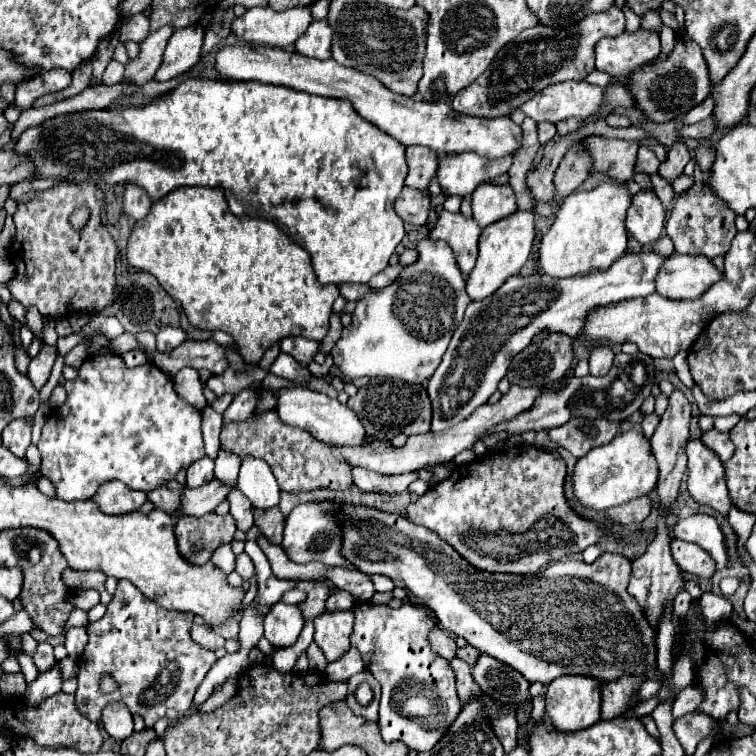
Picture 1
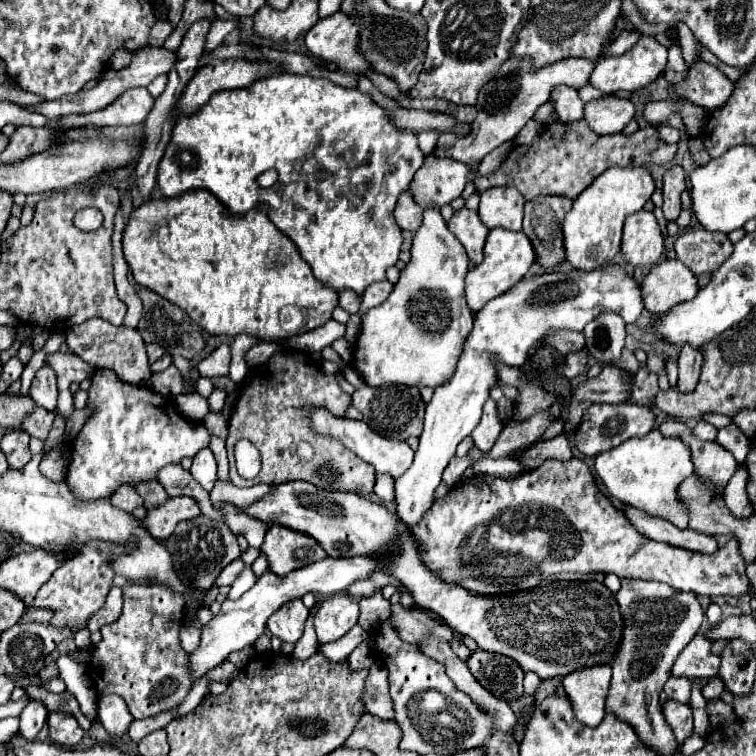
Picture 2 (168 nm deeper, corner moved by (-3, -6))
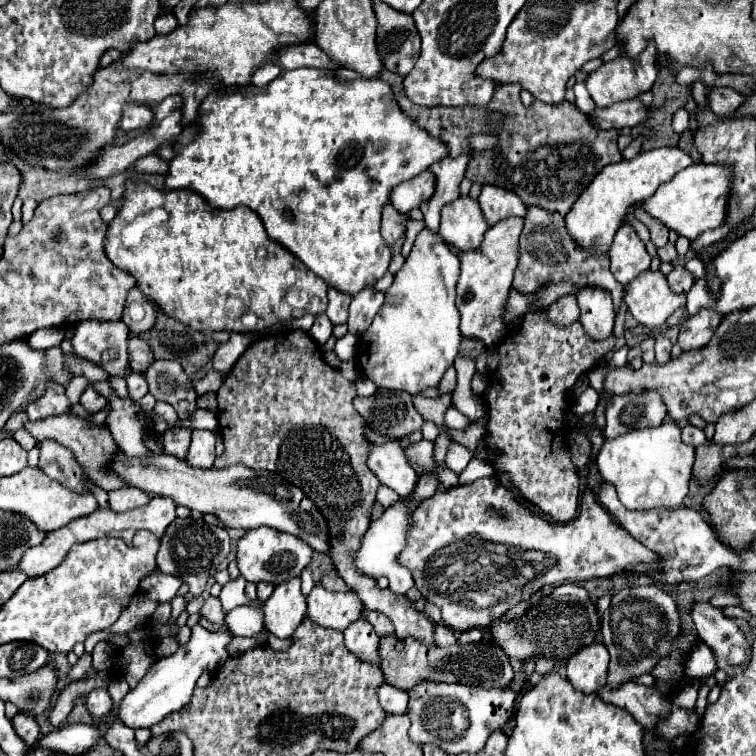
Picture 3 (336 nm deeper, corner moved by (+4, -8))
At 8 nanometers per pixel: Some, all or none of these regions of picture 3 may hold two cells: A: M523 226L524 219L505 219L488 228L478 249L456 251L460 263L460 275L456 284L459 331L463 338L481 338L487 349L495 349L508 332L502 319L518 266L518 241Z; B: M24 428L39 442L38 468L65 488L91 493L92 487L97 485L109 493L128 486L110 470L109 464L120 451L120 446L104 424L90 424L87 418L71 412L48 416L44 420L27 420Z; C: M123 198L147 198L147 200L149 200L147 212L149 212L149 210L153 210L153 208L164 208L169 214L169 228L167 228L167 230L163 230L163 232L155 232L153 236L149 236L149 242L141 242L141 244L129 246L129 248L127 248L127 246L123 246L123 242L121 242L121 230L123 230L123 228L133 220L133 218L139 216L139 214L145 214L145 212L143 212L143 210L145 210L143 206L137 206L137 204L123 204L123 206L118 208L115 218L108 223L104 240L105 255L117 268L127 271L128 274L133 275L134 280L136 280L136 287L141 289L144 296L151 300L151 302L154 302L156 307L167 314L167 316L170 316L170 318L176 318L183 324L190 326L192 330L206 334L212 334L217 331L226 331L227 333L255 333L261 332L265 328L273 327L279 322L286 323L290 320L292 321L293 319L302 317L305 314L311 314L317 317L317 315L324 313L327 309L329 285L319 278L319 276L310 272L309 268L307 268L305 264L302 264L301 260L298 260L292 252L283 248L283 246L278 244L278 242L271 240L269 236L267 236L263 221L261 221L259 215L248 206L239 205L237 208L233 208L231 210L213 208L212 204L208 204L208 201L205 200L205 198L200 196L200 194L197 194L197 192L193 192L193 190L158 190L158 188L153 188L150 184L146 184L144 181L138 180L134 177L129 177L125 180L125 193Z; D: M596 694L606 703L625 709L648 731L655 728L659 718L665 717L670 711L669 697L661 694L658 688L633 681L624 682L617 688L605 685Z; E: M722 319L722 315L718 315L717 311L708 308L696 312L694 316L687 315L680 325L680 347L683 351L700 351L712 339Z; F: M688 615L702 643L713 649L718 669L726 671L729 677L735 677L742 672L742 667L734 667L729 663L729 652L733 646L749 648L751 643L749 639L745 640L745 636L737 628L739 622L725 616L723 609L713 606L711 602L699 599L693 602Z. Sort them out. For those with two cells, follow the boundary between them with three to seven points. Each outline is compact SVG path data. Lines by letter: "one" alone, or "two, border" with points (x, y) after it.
A: one
B: two, border (39, 442), (42, 439), (50, 438), (63, 444), (72, 452), (76, 462), (96, 484)
C: one
D: one
E: one
F: one

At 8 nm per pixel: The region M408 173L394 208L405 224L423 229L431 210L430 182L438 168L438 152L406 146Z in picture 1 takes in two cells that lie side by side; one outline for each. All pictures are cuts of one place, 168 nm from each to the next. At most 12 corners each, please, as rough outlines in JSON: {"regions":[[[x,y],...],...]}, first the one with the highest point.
{"regions":[[[406,146],[404,186],[430,193],[438,152]],[[404,186],[394,208],[405,224],[423,229],[430,193]]]}

